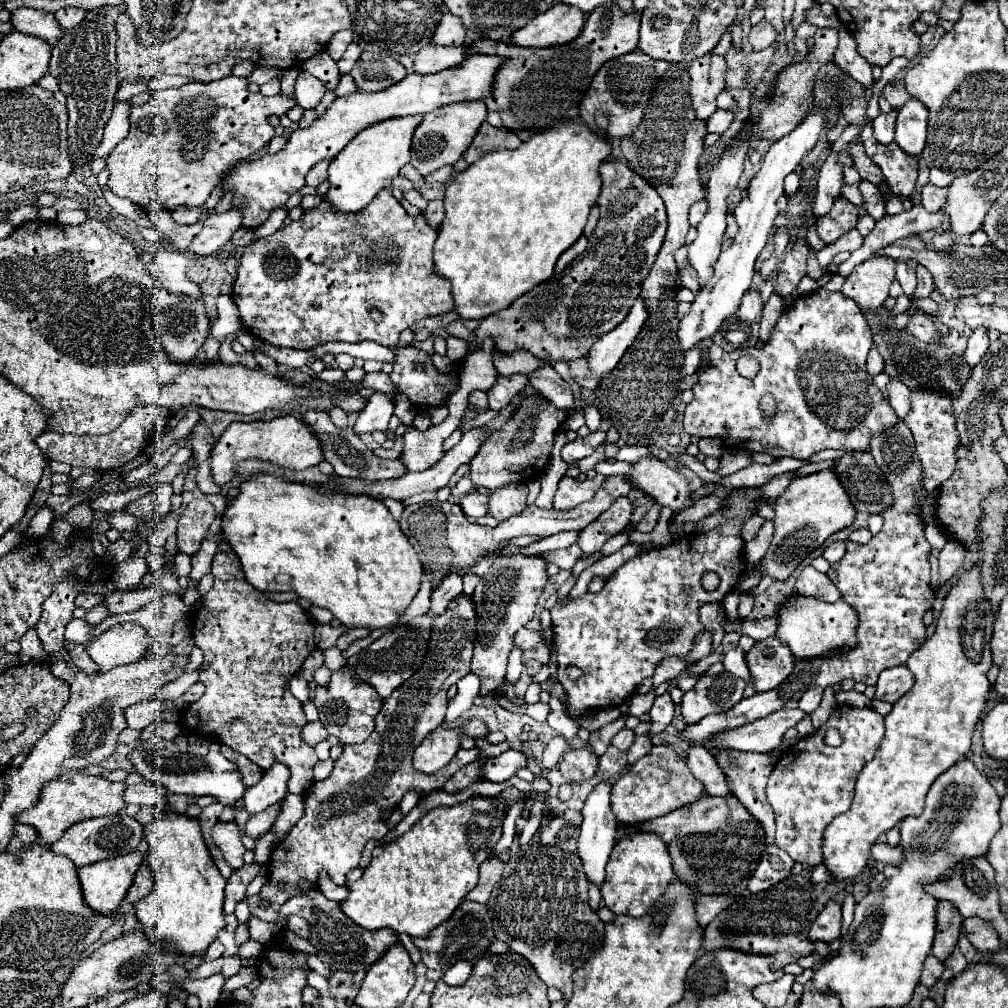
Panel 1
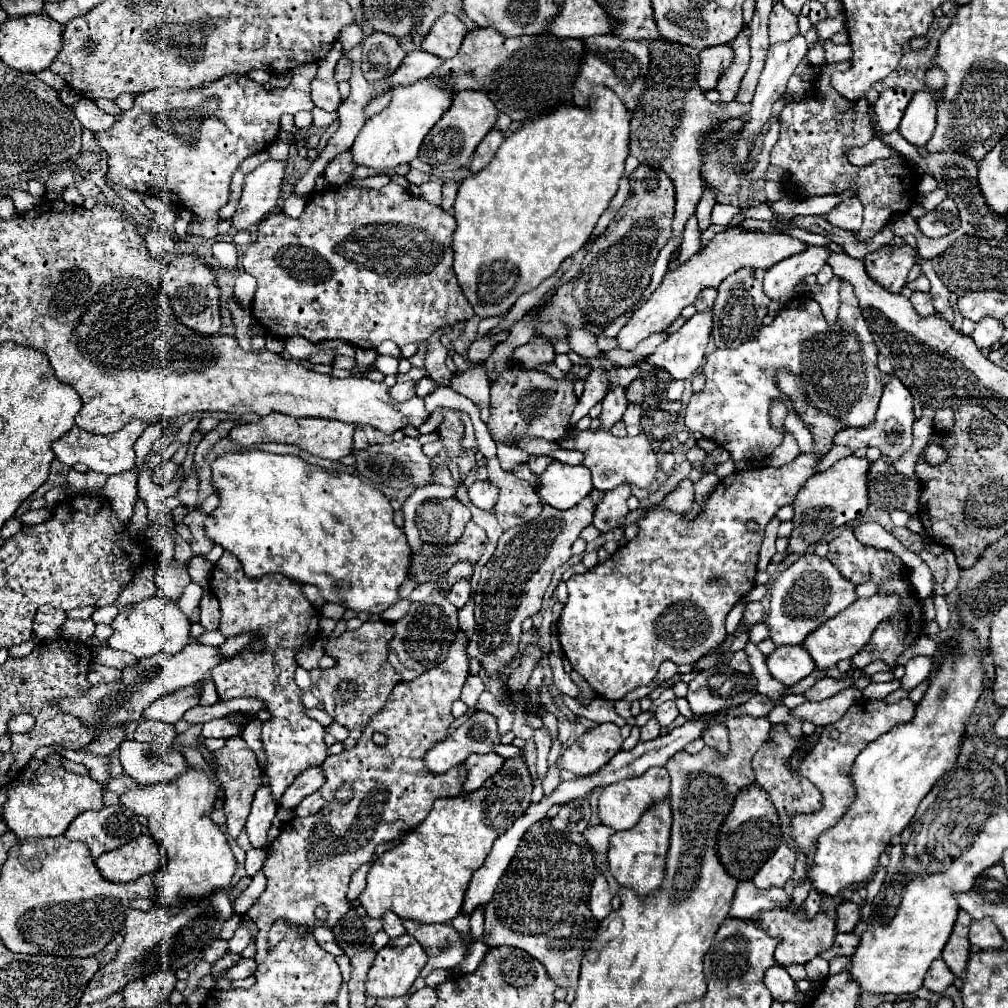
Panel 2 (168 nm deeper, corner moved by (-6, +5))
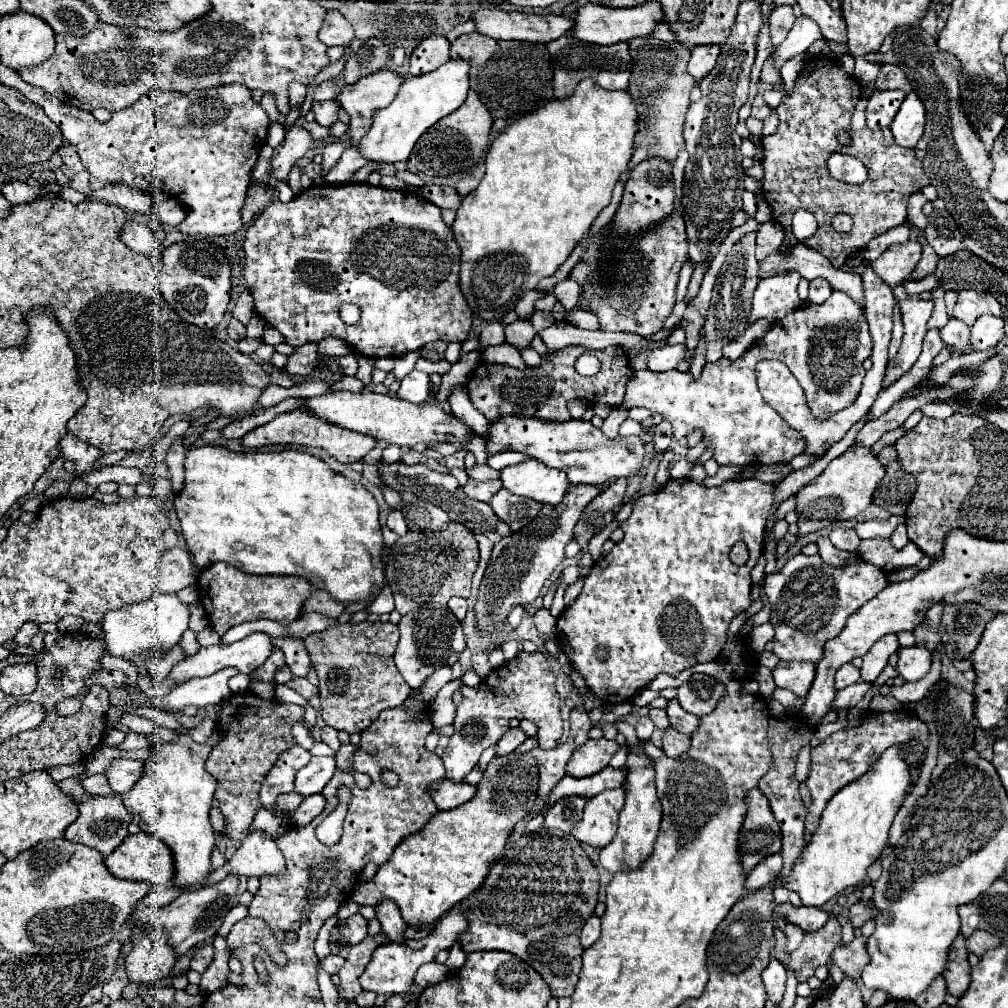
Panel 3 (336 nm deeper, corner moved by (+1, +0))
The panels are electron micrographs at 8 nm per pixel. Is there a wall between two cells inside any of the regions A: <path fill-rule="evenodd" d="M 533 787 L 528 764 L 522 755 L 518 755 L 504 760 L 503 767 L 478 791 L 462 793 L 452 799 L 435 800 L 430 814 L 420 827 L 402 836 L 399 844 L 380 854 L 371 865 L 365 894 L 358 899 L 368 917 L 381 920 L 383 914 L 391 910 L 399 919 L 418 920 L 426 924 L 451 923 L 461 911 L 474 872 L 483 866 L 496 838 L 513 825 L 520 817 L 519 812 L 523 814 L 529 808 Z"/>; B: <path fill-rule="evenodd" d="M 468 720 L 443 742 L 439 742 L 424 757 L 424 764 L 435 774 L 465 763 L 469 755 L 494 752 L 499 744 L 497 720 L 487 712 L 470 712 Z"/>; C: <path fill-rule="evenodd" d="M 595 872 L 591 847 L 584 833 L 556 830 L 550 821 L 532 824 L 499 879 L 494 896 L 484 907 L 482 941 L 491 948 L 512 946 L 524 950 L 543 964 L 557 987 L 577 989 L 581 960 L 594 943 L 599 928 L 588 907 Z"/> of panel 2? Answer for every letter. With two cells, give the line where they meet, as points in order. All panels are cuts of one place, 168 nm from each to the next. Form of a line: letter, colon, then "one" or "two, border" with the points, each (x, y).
A: one
B: one
C: one

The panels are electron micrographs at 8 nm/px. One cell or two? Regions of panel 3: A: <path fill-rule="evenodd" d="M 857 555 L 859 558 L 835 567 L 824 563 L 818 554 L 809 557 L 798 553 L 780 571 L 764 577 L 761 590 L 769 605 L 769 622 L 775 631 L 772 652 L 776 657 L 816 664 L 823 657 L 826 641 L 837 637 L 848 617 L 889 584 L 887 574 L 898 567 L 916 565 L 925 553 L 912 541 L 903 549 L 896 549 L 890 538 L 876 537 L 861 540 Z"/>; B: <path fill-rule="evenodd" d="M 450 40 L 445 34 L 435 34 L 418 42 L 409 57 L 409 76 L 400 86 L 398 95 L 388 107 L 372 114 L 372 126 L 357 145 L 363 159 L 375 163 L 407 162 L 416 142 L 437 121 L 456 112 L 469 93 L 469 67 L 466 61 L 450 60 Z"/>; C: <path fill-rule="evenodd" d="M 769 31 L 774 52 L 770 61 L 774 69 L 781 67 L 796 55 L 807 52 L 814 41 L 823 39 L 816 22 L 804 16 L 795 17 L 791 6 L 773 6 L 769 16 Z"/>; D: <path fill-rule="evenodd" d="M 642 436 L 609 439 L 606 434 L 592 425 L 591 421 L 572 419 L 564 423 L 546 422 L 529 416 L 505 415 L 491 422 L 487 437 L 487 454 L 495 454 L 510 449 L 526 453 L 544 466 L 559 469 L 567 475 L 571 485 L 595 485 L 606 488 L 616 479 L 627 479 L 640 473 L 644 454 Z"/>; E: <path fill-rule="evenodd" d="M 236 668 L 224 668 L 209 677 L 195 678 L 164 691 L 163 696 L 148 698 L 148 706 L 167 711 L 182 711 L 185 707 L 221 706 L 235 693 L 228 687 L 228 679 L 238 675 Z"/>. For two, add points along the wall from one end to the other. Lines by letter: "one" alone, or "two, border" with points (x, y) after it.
A: two, border (859, 558), (861, 557), (877, 566), (886, 574)
B: two, border (449, 60), (427, 73), (409, 76)
C: two, border (795, 17), (783, 41), (775, 46)
D: one
E: one

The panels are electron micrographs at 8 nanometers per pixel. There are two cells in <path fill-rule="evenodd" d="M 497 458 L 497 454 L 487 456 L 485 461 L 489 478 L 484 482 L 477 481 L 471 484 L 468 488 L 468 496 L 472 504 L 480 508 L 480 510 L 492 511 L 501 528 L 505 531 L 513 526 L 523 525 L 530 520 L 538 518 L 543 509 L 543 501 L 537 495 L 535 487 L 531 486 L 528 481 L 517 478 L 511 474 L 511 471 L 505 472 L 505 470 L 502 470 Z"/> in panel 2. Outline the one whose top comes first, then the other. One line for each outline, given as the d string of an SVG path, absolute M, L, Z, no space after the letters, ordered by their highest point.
M491 454L485 461L489 482L499 488L498 500L492 512L505 531L538 518L543 501L528 481L517 478L511 471L502 470L497 458L497 454Z
M488 480L477 481L468 488L469 500L480 510L490 512L498 500L499 488Z

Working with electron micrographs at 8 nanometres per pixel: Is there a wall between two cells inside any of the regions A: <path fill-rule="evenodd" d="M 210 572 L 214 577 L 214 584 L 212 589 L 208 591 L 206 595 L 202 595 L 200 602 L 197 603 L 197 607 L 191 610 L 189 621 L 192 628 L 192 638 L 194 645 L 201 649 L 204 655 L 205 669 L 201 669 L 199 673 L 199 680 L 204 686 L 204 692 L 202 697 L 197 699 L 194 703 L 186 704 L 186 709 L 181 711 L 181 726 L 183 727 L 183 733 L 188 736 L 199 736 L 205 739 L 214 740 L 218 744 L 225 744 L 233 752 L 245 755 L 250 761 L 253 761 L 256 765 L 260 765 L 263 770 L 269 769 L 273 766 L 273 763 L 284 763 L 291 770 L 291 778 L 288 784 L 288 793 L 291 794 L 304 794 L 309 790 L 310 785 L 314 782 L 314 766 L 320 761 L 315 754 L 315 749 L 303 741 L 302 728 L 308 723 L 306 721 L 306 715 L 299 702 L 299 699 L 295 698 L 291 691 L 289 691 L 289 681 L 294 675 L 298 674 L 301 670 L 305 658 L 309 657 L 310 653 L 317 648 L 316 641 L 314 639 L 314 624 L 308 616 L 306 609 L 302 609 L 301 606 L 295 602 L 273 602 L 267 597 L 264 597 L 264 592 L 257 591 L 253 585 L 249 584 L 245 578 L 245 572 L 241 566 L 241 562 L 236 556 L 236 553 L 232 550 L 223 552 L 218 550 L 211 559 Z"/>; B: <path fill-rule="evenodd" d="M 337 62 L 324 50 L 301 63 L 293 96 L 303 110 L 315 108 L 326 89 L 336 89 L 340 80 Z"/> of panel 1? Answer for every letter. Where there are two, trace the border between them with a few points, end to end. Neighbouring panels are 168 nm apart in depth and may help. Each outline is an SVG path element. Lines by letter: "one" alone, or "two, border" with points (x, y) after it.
A: one
B: two, border (301, 70), (304, 69), (316, 76), (326, 88)

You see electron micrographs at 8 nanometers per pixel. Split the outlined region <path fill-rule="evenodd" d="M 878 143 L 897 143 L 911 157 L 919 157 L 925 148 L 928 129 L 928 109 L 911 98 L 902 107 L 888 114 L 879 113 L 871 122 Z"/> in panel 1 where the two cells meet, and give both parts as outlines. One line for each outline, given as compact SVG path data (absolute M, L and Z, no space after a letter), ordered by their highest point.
M911 98L897 109L894 142L911 157L919 157L925 148L928 129L928 109Z
M897 109L888 114L879 113L871 122L872 132L878 143L889 144L894 142L894 131L897 118Z

